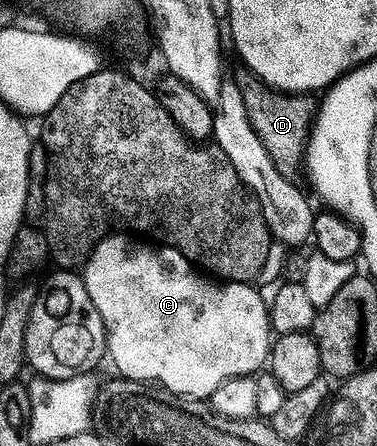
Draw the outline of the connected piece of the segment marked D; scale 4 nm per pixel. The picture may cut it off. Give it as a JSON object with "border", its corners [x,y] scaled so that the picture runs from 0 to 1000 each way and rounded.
{"border":[[[653,152],[621,168],[623,188],[645,211],[660,269],[679,300],[690,305],[727,372],[759,401],[788,406],[798,397],[801,374],[814,348],[817,307],[828,276],[846,247],[846,226],[836,213],[756,211],[703,191],[679,166]]]}

